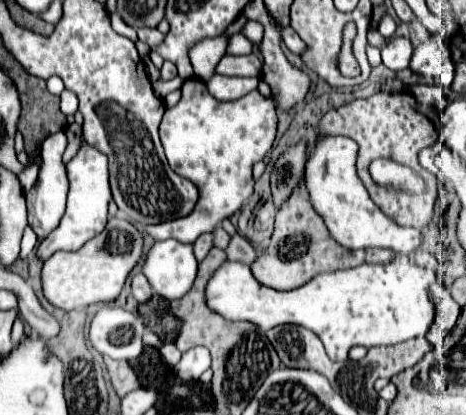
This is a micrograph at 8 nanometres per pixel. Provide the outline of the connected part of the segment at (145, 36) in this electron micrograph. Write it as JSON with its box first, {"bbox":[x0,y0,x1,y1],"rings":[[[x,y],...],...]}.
{"bbox":[138,27,164,47],"rings":[[[140,27],[138,29],[138,39],[144,41],[144,43],[148,43],[150,47],[156,47],[162,41],[162,37],[164,35],[158,29],[152,29],[152,27]]]}

